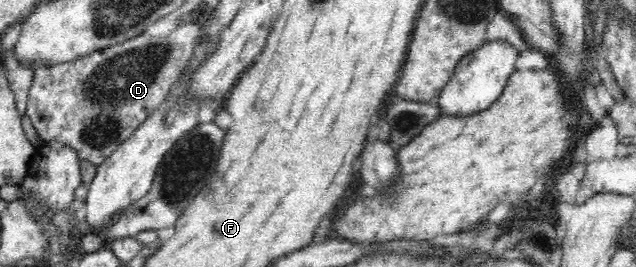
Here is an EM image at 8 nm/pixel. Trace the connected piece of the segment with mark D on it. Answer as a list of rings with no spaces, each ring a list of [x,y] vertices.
[[[187,20],[187,24],[181,24],[179,28],[175,28],[169,36],[153,36],[149,40],[145,40],[137,50],[133,48],[133,40],[129,40],[124,44],[119,44],[113,47],[93,51],[88,55],[78,58],[78,60],[71,62],[63,62],[50,67],[37,67],[34,71],[33,84],[28,93],[28,102],[26,104],[26,114],[30,120],[30,123],[35,128],[41,141],[43,143],[53,142],[53,140],[59,140],[79,153],[81,160],[89,160],[91,163],[100,165],[107,157],[111,156],[113,152],[117,151],[117,148],[133,135],[133,131],[145,122],[145,119],[168,97],[169,89],[176,84],[177,80],[181,78],[183,70],[187,67],[187,64],[193,58],[193,49],[199,38],[202,37],[202,31],[199,30],[199,24]]]

